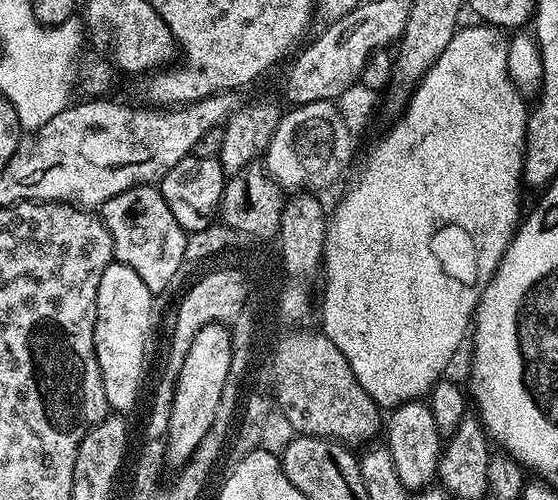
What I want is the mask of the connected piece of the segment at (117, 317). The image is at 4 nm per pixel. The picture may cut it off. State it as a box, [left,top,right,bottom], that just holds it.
[94,263,155,415]

